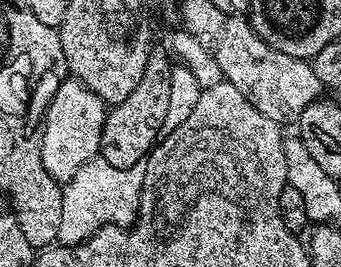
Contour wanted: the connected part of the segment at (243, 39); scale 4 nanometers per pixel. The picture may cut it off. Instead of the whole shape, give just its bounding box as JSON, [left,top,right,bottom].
[215,21,323,125]

